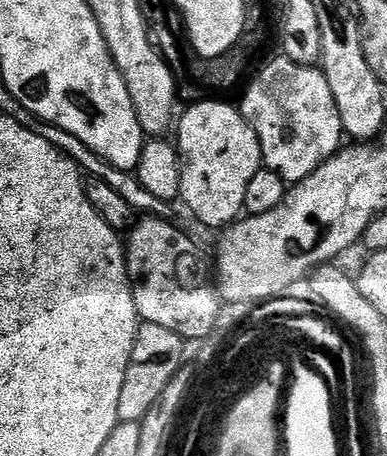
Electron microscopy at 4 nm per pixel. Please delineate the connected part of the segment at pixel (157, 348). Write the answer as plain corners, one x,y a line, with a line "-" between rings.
142,321
136,331
136,343
132,347
132,359
128,363
128,375
124,375
124,387
120,390
119,421
140,421
145,419
148,409
160,398
164,387
182,369
187,360
187,342
176,331
159,327
156,323

